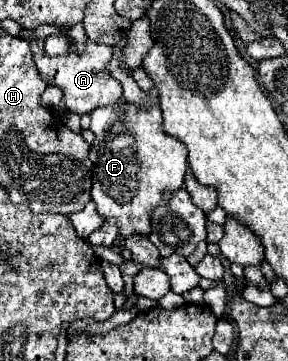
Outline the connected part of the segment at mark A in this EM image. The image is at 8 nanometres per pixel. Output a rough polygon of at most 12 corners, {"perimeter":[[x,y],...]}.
{"perimeter":[[88,39],[82,53],[44,55],[44,81],[62,89],[68,111],[84,115],[122,97],[104,71],[112,47]]}

